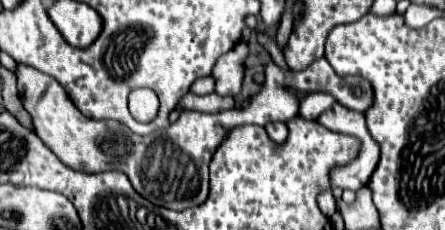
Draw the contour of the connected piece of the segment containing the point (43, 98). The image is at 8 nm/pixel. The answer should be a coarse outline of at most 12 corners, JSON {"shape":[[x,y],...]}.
{"shape":[[19,64],[35,134],[89,174],[123,170],[157,206],[207,200],[207,168],[247,108],[181,110],[137,136],[91,120],[63,86]]}

